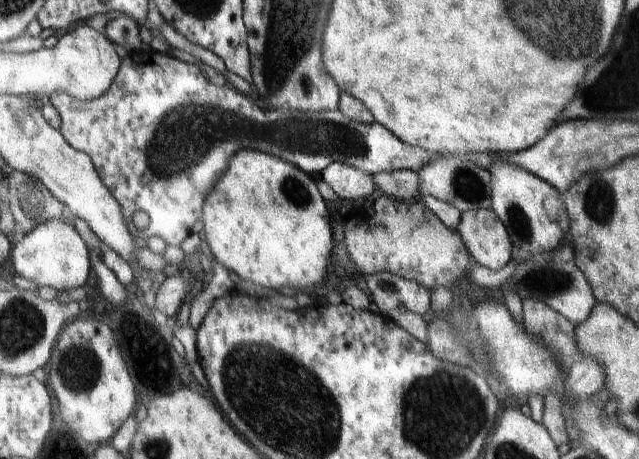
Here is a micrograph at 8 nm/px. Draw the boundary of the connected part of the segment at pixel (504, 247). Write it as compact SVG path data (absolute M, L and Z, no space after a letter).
M492 209L462 212L456 229L474 264L499 271L511 261L512 241Z

